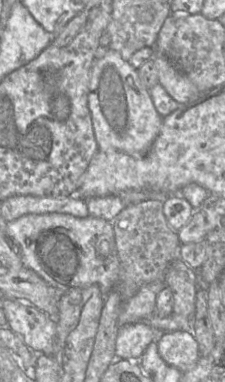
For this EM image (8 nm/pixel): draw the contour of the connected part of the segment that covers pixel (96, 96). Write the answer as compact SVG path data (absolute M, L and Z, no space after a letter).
M108 49L103 57L101 57L100 59L94 62L91 70L90 83L89 83L88 107L91 113L94 134L95 134L96 141L98 143L98 149L116 150L136 158L142 158L148 154L155 139L159 135L163 117L161 117L157 112L153 104L153 101L151 99L149 90L141 83L138 77L137 69L133 68L129 62L123 60L123 58L121 57L118 51Z

